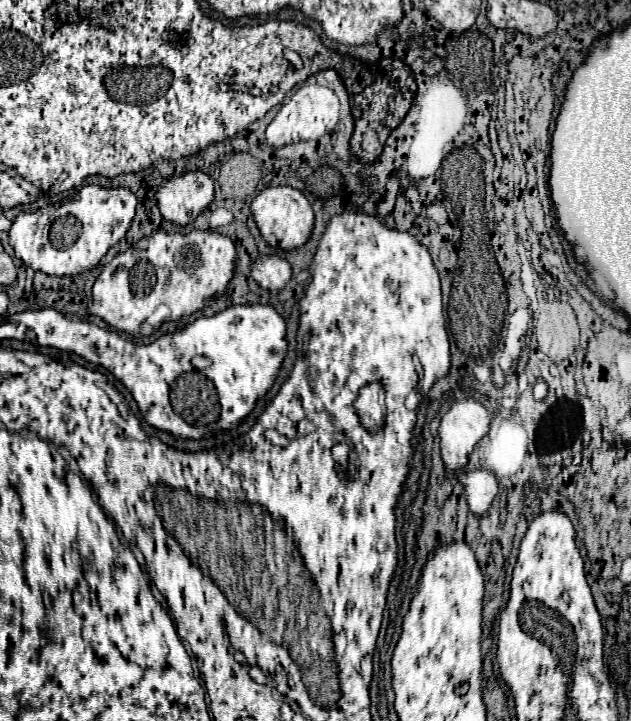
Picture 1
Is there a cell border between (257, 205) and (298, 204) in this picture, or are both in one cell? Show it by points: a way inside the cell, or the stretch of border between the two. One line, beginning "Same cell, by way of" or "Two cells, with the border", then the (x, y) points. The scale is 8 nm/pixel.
Same cell, by way of (277, 210)

